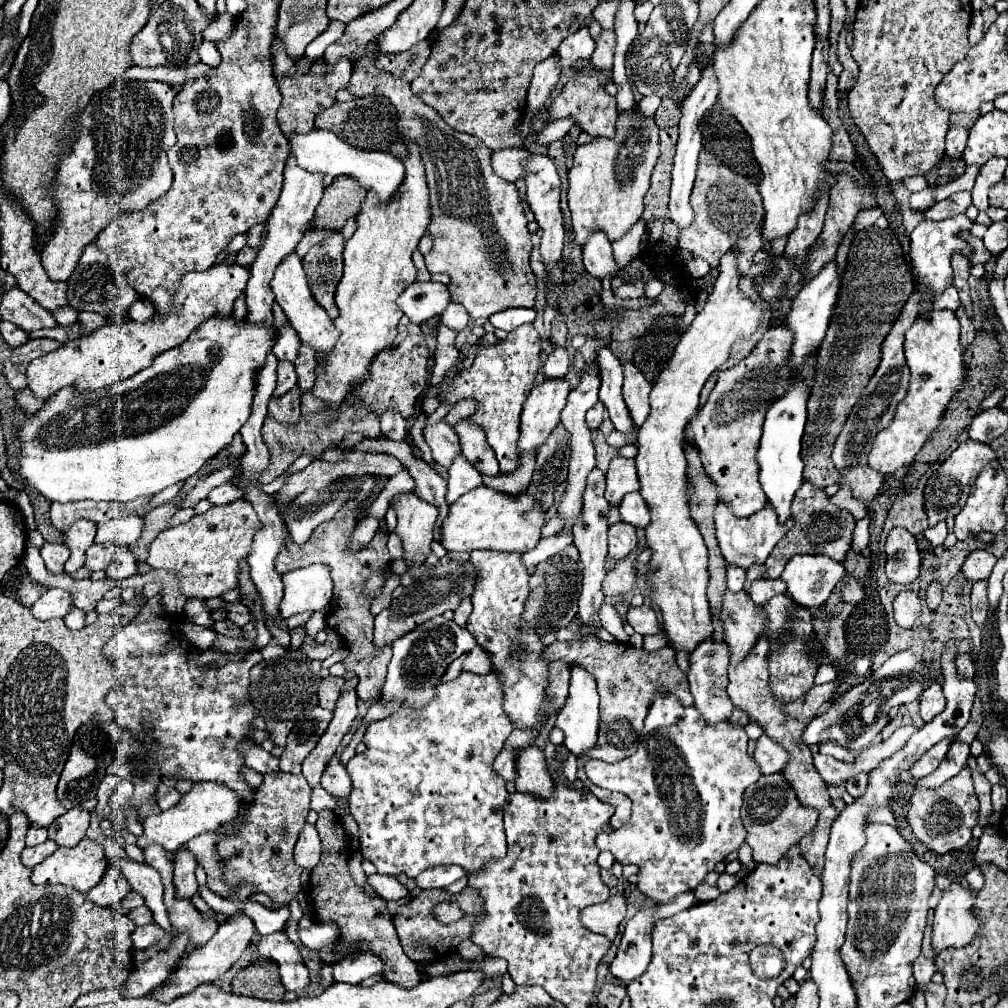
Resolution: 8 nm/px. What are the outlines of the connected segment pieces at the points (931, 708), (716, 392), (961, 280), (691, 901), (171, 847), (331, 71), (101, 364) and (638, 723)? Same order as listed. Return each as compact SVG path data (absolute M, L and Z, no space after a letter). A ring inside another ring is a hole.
M932 683L924 695L920 697L920 717L924 721L930 721L934 719L938 713L944 711L944 693L942 693L942 687L940 683Z
M782 315L778 323L768 327L746 359L718 373L718 381L706 405L698 411L698 415L694 415L692 423L686 425L684 431L684 439L700 451L706 473L718 485L718 497L726 501L738 517L750 517L766 507L766 495L762 495L758 481L756 451L768 405L774 403L778 395L784 395L786 387L790 387L790 369L786 367L790 343L786 315Z
M954 253L952 255L952 269L954 269L954 287L958 287L960 301L966 307L966 313L972 317L972 299L970 299L970 287L968 287L970 263L960 253Z
M684 893L684 895L678 895L672 903L666 903L666 905L652 905L648 909L640 909L628 923L626 923L626 929L624 929L624 935L622 935L622 941L620 941L620 947L618 947L618 953L614 957L614 961L610 963L610 973L620 979L624 985L630 985L634 979L638 979L640 975L644 975L648 963L650 963L650 957L652 957L652 923L654 919L662 919L662 917L670 917L678 911L684 911L684 909L690 909L694 907L698 901L694 897L694 893Z
M196 783L188 793L182 795L182 799L172 809L160 811L158 815L150 815L144 819L144 833L138 837L136 845L144 849L146 845L158 843L166 851L176 851L192 837L206 831L214 831L218 825L230 821L242 805L244 801L240 801L238 795L234 795L234 791L230 791L222 783Z
M302 57L298 61L298 67L294 67L294 71L288 77L278 79L278 87L282 93L282 105L278 109L278 123L280 129L286 137L294 135L294 133L306 133L314 129L314 117L330 107L336 99L334 93L338 89L344 89L346 83L350 81L350 73L352 73L352 63L348 59L338 59L338 63L334 67L328 67L324 59L310 59L310 57Z
M228 261L216 263L206 271L190 271L182 277L180 289L172 297L174 301L172 315L168 317L156 315L148 323L130 321L126 325L120 323L104 325L90 337L78 337L68 345L34 359L26 367L28 389L34 393L34 397L46 401L52 399L64 387L74 387L78 393L86 393L124 381L136 375L138 371L150 367L150 363L158 353L182 345L206 319L218 313L230 315L232 305L244 293L248 279L250 279L248 267Z
M586 635L580 641L554 641L544 653L542 653L548 661L554 659L564 659L570 665L582 665L594 679L598 685L598 693L600 693L600 735L598 735L598 743L592 751L580 755L578 759L578 779L604 803L610 803L616 807L616 813L610 819L610 825L614 829L622 827L628 819L630 819L630 797L624 793L612 793L606 789L598 789L592 787L590 779L586 777L584 765L590 759L600 759L606 763L618 763L624 757L632 755L638 747L638 737L642 731L642 723L644 717L648 713L650 701L654 699L656 691L668 691L672 695L676 695L686 707L694 705L694 697L688 689L688 679L686 673L680 671L680 667L676 665L674 659L674 649L672 647L662 647L658 651L644 651L644 649L634 649L626 643L606 643L600 641L594 635Z

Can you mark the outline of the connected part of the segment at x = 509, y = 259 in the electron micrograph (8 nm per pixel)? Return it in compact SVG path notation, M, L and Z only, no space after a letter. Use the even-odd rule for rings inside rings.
M374 65L368 69L370 77L378 81L378 95L390 99L390 103L398 111L398 129L400 133L418 143L422 151L422 159L426 165L428 189L430 189L430 207L432 207L432 223L428 225L428 235L432 237L432 251L424 257L426 267L430 273L448 273L450 275L450 295L452 301L462 303L468 315L474 321L484 321L492 313L498 313L508 307L534 307L536 303L536 277L530 267L530 251L532 241L526 229L526 215L518 197L518 189L514 183L500 179L492 171L490 155L494 153L488 149L478 137L458 133L444 123L444 119L428 107L420 97L416 97L410 89L410 83L392 77L390 73L378 71Z

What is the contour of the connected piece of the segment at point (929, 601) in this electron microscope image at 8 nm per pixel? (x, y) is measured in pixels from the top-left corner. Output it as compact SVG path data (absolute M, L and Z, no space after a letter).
M934 581L928 585L928 593L926 593L926 605L930 611L934 611L942 601L942 587Z

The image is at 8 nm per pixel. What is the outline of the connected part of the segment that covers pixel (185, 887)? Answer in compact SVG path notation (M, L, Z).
M180 849L178 851L178 857L174 861L174 887L176 887L176 897L180 899L192 899L196 889L198 889L198 883L196 883L196 875L194 875L194 869L196 869L196 859L194 855L188 851L188 849Z

